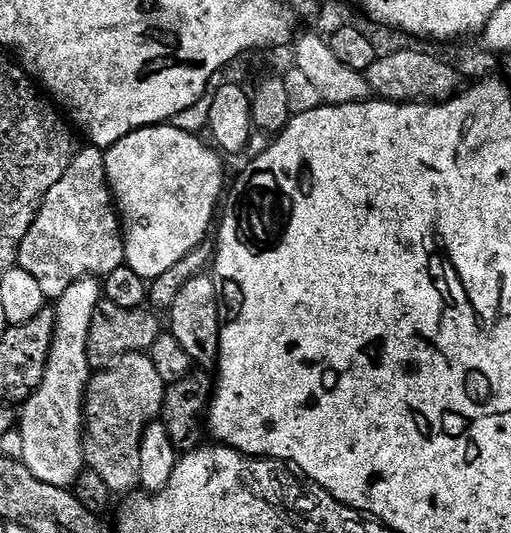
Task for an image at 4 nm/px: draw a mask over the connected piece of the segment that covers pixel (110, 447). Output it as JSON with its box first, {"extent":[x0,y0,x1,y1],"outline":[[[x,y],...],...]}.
{"extent":[84,353,165,497],"outline":[[[137,353],[134,355],[124,355],[121,359],[116,360],[111,367],[107,369],[100,369],[95,372],[88,380],[88,392],[84,395],[84,461],[87,470],[99,473],[101,477],[106,481],[106,485],[110,485],[113,496],[124,497],[129,493],[135,492],[140,487],[139,470],[140,465],[140,453],[142,449],[142,433],[148,428],[150,423],[155,423],[161,418],[164,410],[164,388],[165,384],[162,381],[162,377],[158,373],[157,367],[154,366],[151,354]]]}

